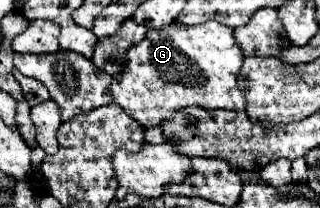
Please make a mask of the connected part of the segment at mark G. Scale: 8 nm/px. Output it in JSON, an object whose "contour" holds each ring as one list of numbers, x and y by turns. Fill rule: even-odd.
{"contour":[[174,22,162,30,150,30,150,36,126,54,126,66,118,76,114,76,114,86,110,86,110,90,114,94,114,104,122,106,136,122,146,128,172,120,178,110,184,110,188,106,238,112,246,108,246,98,236,86,242,62,244,54,234,40,234,28,218,22,206,22,202,26,182,26]]}

